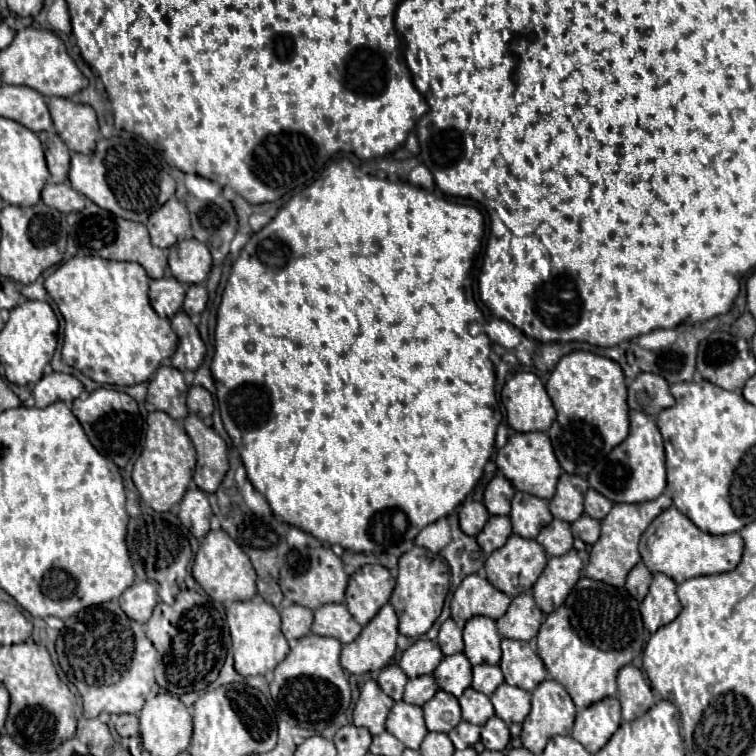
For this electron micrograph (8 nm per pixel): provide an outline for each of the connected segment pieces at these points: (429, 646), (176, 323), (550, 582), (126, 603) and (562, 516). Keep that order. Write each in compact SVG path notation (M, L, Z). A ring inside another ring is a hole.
M420 638L410 648L404 650L404 654L400 658L400 668L410 678L422 676L422 674L432 674L442 658L444 658L444 654L434 640Z
M176 312L172 318L172 328L178 334L178 348L172 356L172 366L178 368L180 372L184 370L196 370L202 360L204 360L204 344L200 340L198 328L190 322L190 318L186 316L186 312Z
M570 550L564 556L554 556L548 560L544 572L532 588L532 596L544 614L554 612L574 588L580 578L580 570L586 564L584 552Z
M148 580L136 582L124 590L124 594L118 598L118 602L120 602L120 608L126 612L126 616L144 624L150 620L152 610L158 604L156 586Z
M562 474L556 486L556 494L550 500L550 512L558 520L574 522L584 512L584 494L588 490L588 482L574 474Z

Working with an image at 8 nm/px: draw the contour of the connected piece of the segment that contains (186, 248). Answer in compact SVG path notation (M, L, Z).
M186 238L170 248L168 266L176 280L184 284L200 284L208 278L212 256L206 244L196 238Z

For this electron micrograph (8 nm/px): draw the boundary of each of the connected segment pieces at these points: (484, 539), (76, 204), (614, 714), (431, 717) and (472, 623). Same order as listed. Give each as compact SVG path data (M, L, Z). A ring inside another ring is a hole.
M492 516L486 526L482 528L482 532L476 536L482 552L488 556L492 554L496 548L500 548L502 544L506 544L508 536L512 534L512 526L510 526L510 518L508 516Z
M48 182L42 190L42 200L44 200L44 204L68 214L68 212L80 212L84 208L86 196L76 192L70 186L70 182L62 182L62 184Z
M604 698L576 714L572 738L576 738L590 754L596 754L620 726L618 698Z
M438 690L434 698L422 706L422 710L426 718L426 728L434 732L450 732L462 720L458 700L444 690Z
M474 616L464 626L464 654L470 664L498 664L500 662L501 640L496 622L486 616Z

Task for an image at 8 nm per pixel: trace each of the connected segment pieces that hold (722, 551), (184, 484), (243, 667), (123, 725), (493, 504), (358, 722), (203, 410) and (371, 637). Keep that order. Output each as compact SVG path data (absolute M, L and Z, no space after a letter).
M674 506L666 508L646 528L646 532L640 538L640 554L646 568L650 568L652 574L660 572L670 576L676 584L694 576L722 574L722 572L734 570L742 558L742 550L744 550L744 542L740 534L734 532L726 536L714 536L708 532L702 532L700 528L694 528L694 524Z
M154 410L148 414L148 432L144 440L144 450L134 462L132 480L140 498L152 506L156 512L168 512L178 504L192 482L196 466L196 450L180 420L170 418L166 412Z
M246 600L246 602L232 602L226 606L230 636L232 636L232 650L234 650L234 668L242 676L258 676L274 670L278 662L282 662L288 654L288 642L280 632L280 614L270 602L260 600Z
M120 714L116 718L116 724L114 724L116 732L120 736L130 736L130 734L138 734L138 716L134 714Z
M500 472L488 482L484 490L484 506L490 514L508 514L510 502L514 496L514 488L510 480L506 480Z
M368 680L362 686L358 702L354 706L354 726L366 728L372 736L382 734L386 730L384 722L392 704L394 700L380 690L376 680Z
M190 386L186 404L188 404L188 410L198 414L200 418L208 418L214 412L214 400L212 400L210 392L202 386Z
M384 604L380 612L362 628L360 636L342 646L340 664L350 674L366 674L382 670L396 652L398 618L390 604Z

